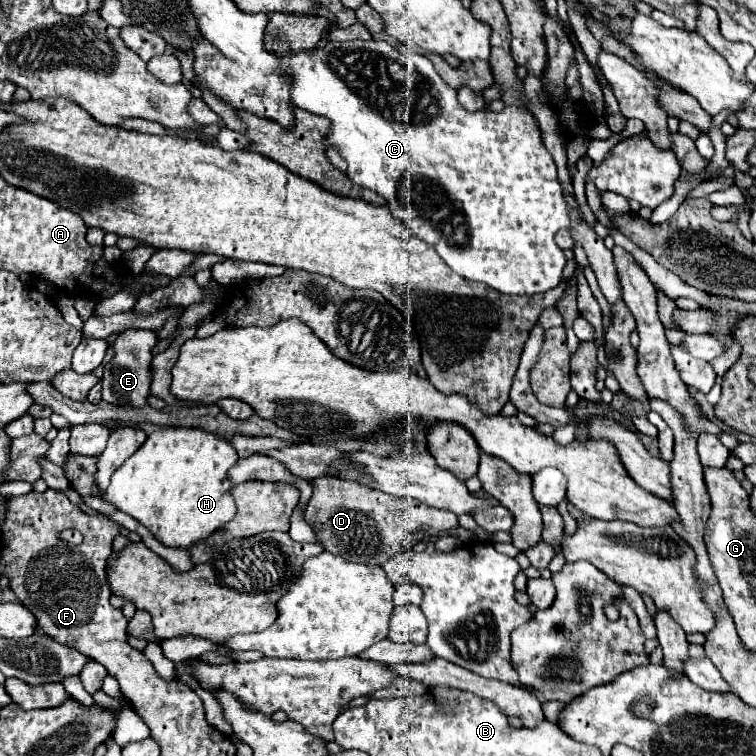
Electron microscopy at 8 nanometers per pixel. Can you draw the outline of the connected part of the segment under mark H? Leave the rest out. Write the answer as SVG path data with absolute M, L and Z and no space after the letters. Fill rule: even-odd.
M196 427L160 429L158 433L150 433L146 443L142 443L142 447L130 459L126 459L118 471L114 471L106 489L106 501L146 525L160 543L168 547L190 547L192 543L206 539L234 517L236 507L228 493L232 483L228 481L226 473L236 461L238 453L218 433L206 433Z

